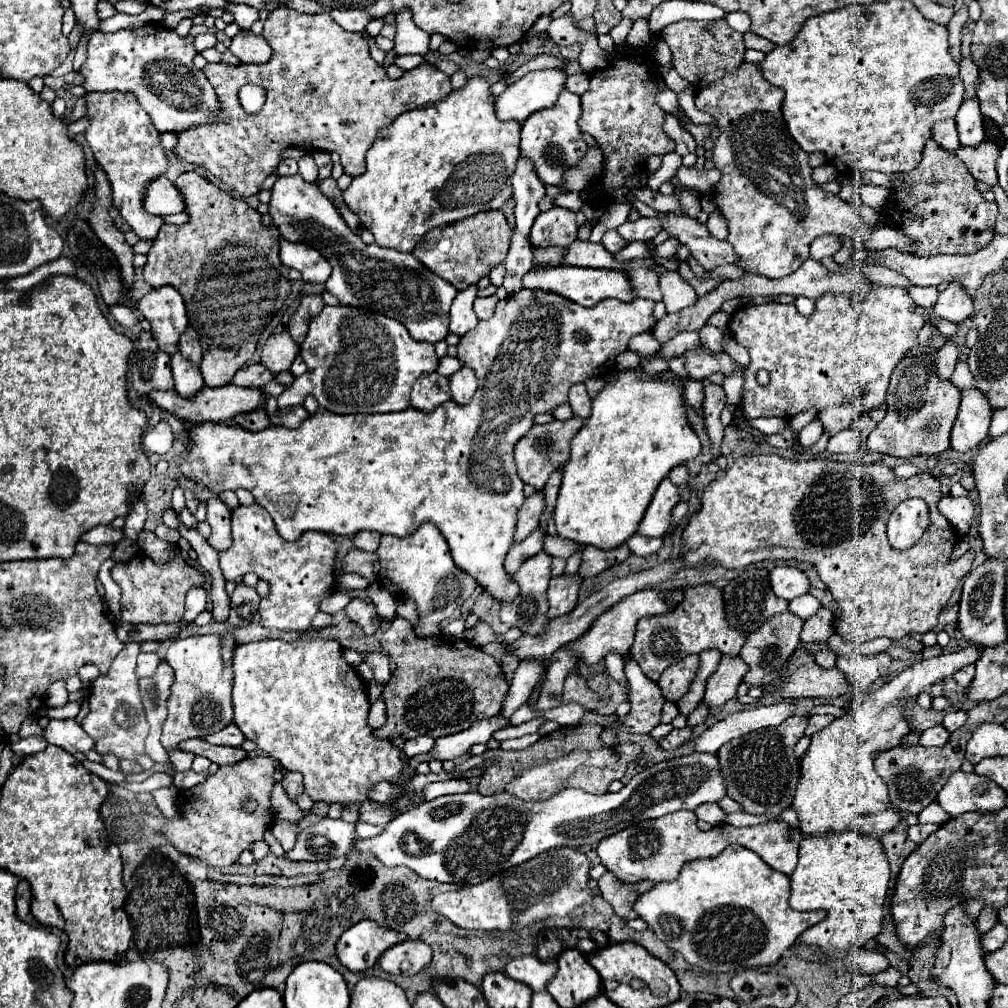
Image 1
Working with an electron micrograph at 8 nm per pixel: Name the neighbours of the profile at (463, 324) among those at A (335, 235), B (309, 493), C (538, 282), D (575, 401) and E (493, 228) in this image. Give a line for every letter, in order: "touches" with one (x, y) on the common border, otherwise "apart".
A: touches (449, 310)
B: touches (470, 330)
C: apart
D: apart
E: touches (467, 286)

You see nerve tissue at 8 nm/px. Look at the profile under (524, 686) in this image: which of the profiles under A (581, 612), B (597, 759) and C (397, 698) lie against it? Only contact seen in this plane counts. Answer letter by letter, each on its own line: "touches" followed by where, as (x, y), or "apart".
A: touches (534, 660)
B: apart
C: touches (502, 699)

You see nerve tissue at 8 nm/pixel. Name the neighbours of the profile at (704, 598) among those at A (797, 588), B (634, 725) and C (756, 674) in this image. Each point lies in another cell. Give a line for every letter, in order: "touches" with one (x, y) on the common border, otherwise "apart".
A: apart
B: touches (641, 668)
C: touches (742, 643)

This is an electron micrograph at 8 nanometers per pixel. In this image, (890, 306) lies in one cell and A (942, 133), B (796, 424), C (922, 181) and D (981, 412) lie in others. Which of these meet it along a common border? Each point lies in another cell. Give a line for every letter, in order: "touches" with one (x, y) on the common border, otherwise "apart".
A: apart
B: touches (803, 412)
C: apart
D: apart

